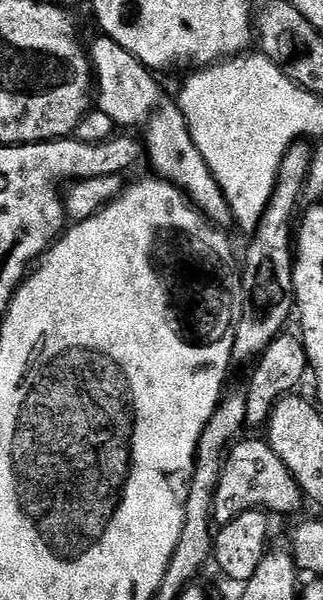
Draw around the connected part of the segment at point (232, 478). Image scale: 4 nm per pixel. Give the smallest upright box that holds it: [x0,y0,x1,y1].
[212,437,304,527]

